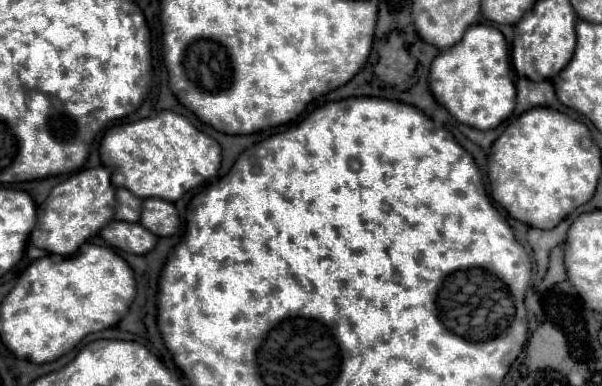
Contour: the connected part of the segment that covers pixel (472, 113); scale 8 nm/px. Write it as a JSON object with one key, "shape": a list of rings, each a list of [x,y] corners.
{"shape":[[[485,24],[467,28],[461,42],[443,50],[431,64],[429,88],[435,100],[449,110],[449,114],[473,128],[491,130],[499,126],[515,108],[515,84],[509,70],[509,52],[505,36]]]}

